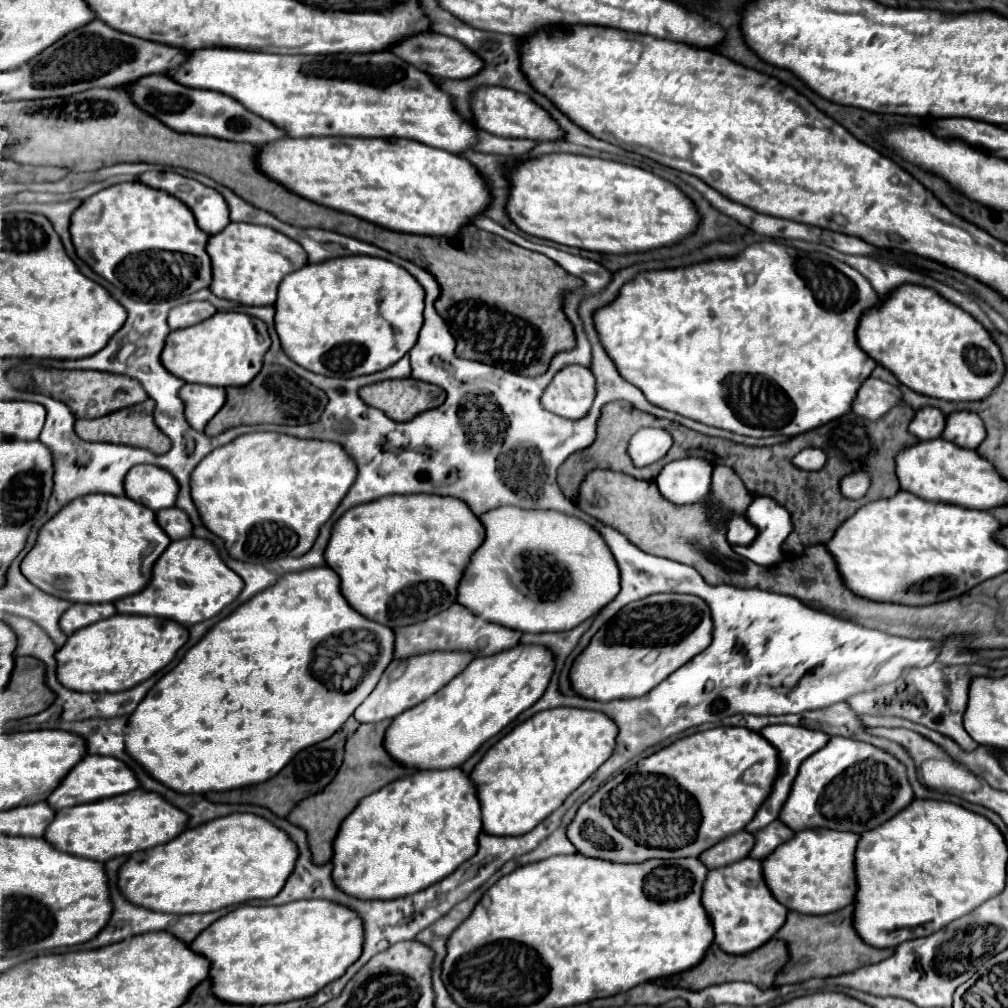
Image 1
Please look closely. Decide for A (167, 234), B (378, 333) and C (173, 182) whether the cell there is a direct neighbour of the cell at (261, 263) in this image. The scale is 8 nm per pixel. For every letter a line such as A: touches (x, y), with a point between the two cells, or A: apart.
A: touches (210, 261)
B: touches (284, 278)
C: touches (221, 230)

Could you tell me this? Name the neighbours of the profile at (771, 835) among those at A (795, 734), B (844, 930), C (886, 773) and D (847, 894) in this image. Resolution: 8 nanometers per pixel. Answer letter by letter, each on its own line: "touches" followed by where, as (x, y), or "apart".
A: touches (767, 825)
B: apart
C: touches (786, 824)
D: touches (779, 845)

